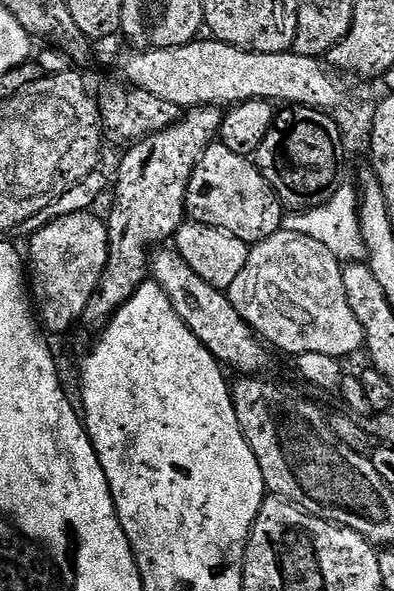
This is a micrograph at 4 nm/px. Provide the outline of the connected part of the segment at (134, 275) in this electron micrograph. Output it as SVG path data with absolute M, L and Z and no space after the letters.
M191 107L182 114L175 125L163 129L146 139L132 144L129 151L121 159L117 167L117 204L113 212L107 215L109 228L109 256L103 269L103 277L99 277L97 291L91 293L91 301L87 301L87 309L83 323L89 327L104 328L113 314L121 308L133 294L141 288L151 275L151 252L176 236L182 223L186 222L185 194L187 184L191 181L191 173L199 161L199 157L218 138L221 130L223 111L219 107Z

